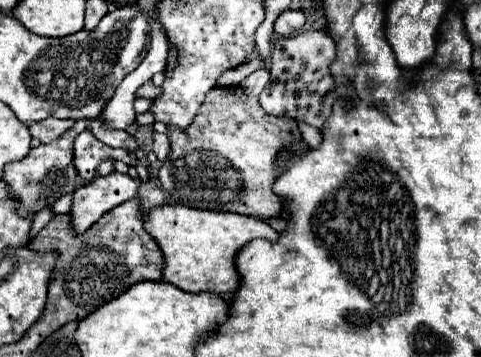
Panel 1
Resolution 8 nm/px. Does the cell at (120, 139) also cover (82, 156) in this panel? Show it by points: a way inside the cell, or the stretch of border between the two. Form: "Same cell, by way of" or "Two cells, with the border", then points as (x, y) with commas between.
Two cells, with the border (89, 129), (91, 130), (91, 133), (93, 133), (93, 135), (99, 141), (101, 141), (101, 143), (104, 143), (106, 146), (109, 147), (119, 149)

